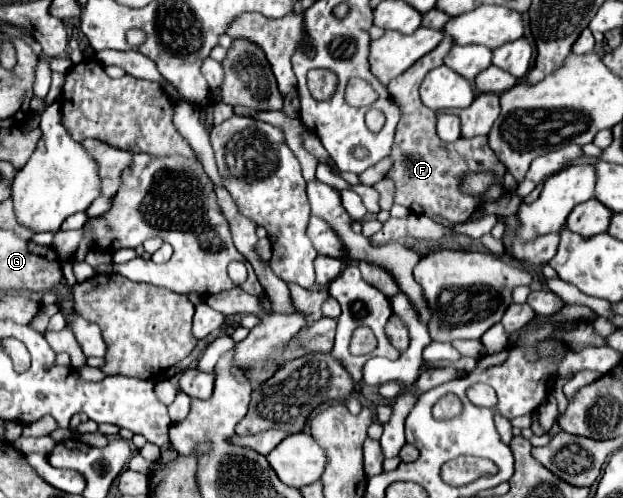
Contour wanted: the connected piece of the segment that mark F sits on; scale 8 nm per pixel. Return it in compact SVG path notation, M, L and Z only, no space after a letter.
M443 35L443 41L425 57L421 57L409 71L405 71L401 77L393 79L387 89L391 93L391 97L397 101L397 105L401 105L401 121L397 125L397 133L395 133L395 143L393 143L393 151L391 157L395 159L393 169L387 173L387 177L391 177L395 181L395 203L405 205L409 211L417 213L417 215L441 215L453 223L465 223L471 213L477 207L477 199L473 203L471 197L463 195L459 191L459 181L465 173L469 171L495 171L499 177L505 175L505 165L499 163L497 155L493 153L491 157L491 149L487 145L487 137L473 137L473 139L465 139L461 137L455 143L445 143L441 141L437 131L435 131L435 111L427 109L421 103L419 97L419 85L423 81L423 77L439 67L445 59L445 55L451 51L453 47L453 39L449 35Z

